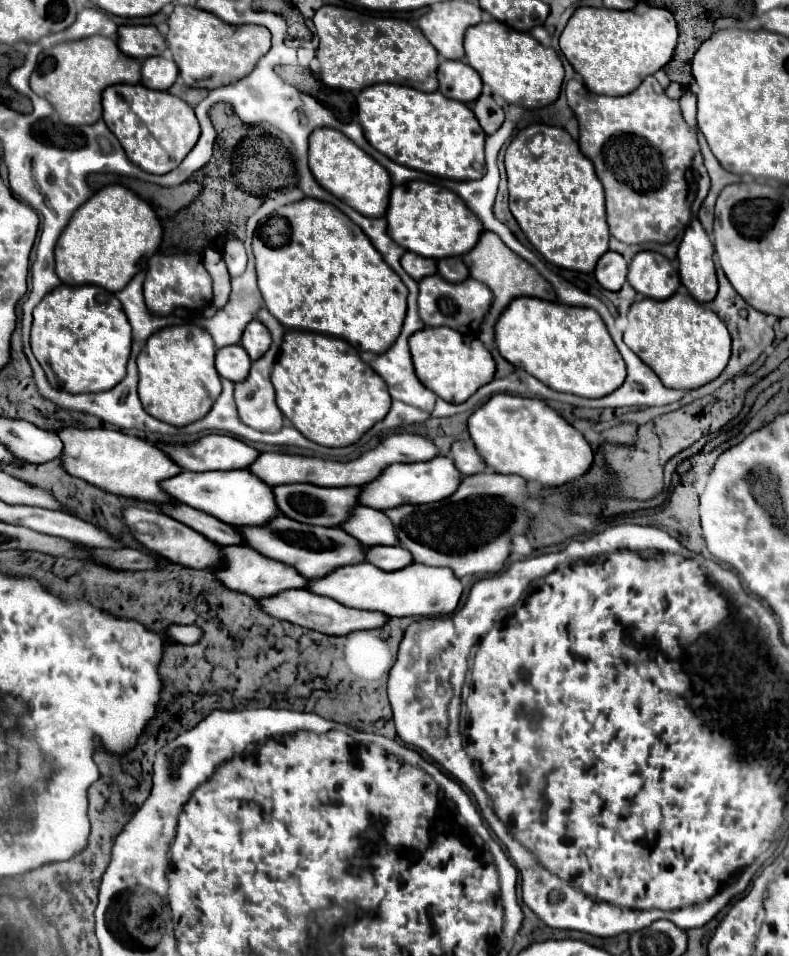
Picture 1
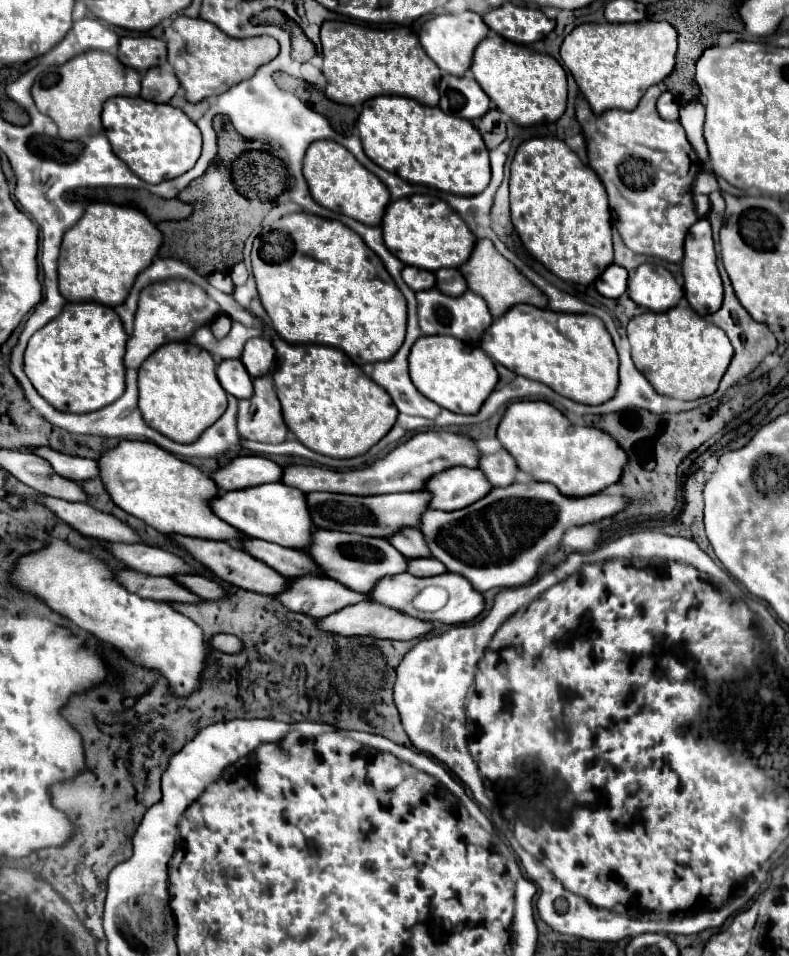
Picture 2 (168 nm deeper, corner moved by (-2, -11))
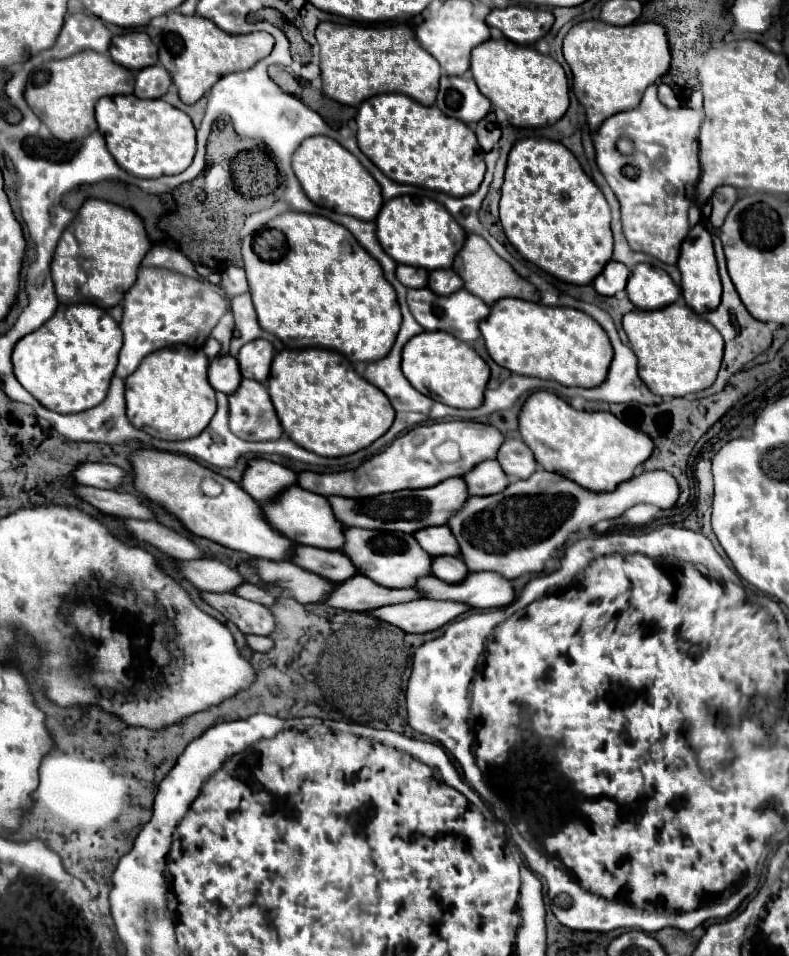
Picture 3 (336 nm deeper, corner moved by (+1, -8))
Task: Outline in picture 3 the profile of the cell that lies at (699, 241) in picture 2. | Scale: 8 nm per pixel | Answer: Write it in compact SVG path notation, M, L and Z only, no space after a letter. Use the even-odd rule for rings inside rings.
M709 200L701 208L701 220L689 230L689 236L685 238L685 242L681 246L681 256L679 256L679 262L677 262L677 266L681 270L681 276L683 276L683 282L681 282L683 298L685 298L687 306L693 308L697 314L711 312L721 302L721 280L719 280L719 272L717 272L713 242L711 242L709 230L705 228L705 222L711 214L711 209L711 200Z

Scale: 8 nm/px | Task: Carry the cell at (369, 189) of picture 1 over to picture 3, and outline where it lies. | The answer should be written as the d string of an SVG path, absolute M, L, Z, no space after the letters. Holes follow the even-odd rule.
M311 136L303 140L293 154L293 172L309 200L313 200L317 206L355 216L359 220L375 220L377 212L381 210L383 196L379 184L373 180L373 176L369 176L355 156L333 138Z

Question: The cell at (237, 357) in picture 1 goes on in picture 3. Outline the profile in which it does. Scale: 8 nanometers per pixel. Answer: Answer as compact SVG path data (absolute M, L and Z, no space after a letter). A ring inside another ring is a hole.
M225 354L225 356L217 356L211 360L211 366L209 366L209 382L215 390L223 392L223 394L233 394L237 392L237 388L241 386L241 370L239 370L239 364L233 356Z

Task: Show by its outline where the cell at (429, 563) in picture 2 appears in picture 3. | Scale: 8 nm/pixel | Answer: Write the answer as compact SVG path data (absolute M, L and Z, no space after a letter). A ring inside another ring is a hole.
M437 556L433 558L433 568L431 574L441 578L443 582L457 584L467 576L467 566L457 558L457 556Z

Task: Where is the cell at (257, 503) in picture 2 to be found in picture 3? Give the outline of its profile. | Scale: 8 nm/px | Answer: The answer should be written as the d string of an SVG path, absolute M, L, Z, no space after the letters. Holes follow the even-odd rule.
M293 484L293 488L281 492L281 500L277 500L277 504L261 504L261 508L265 508L265 520L269 520L269 524L273 524L273 528L277 528L279 532L285 532L285 536L289 536L289 540L293 540L295 544L325 550L339 550L343 546L343 526L337 524L329 502L319 494Z

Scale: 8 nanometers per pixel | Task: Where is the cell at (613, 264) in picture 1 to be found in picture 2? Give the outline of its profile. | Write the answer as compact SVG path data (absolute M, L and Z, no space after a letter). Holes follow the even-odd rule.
M610 265L598 279L596 279L596 289L600 295L618 299L626 291L626 281L628 281L628 271L620 265Z

